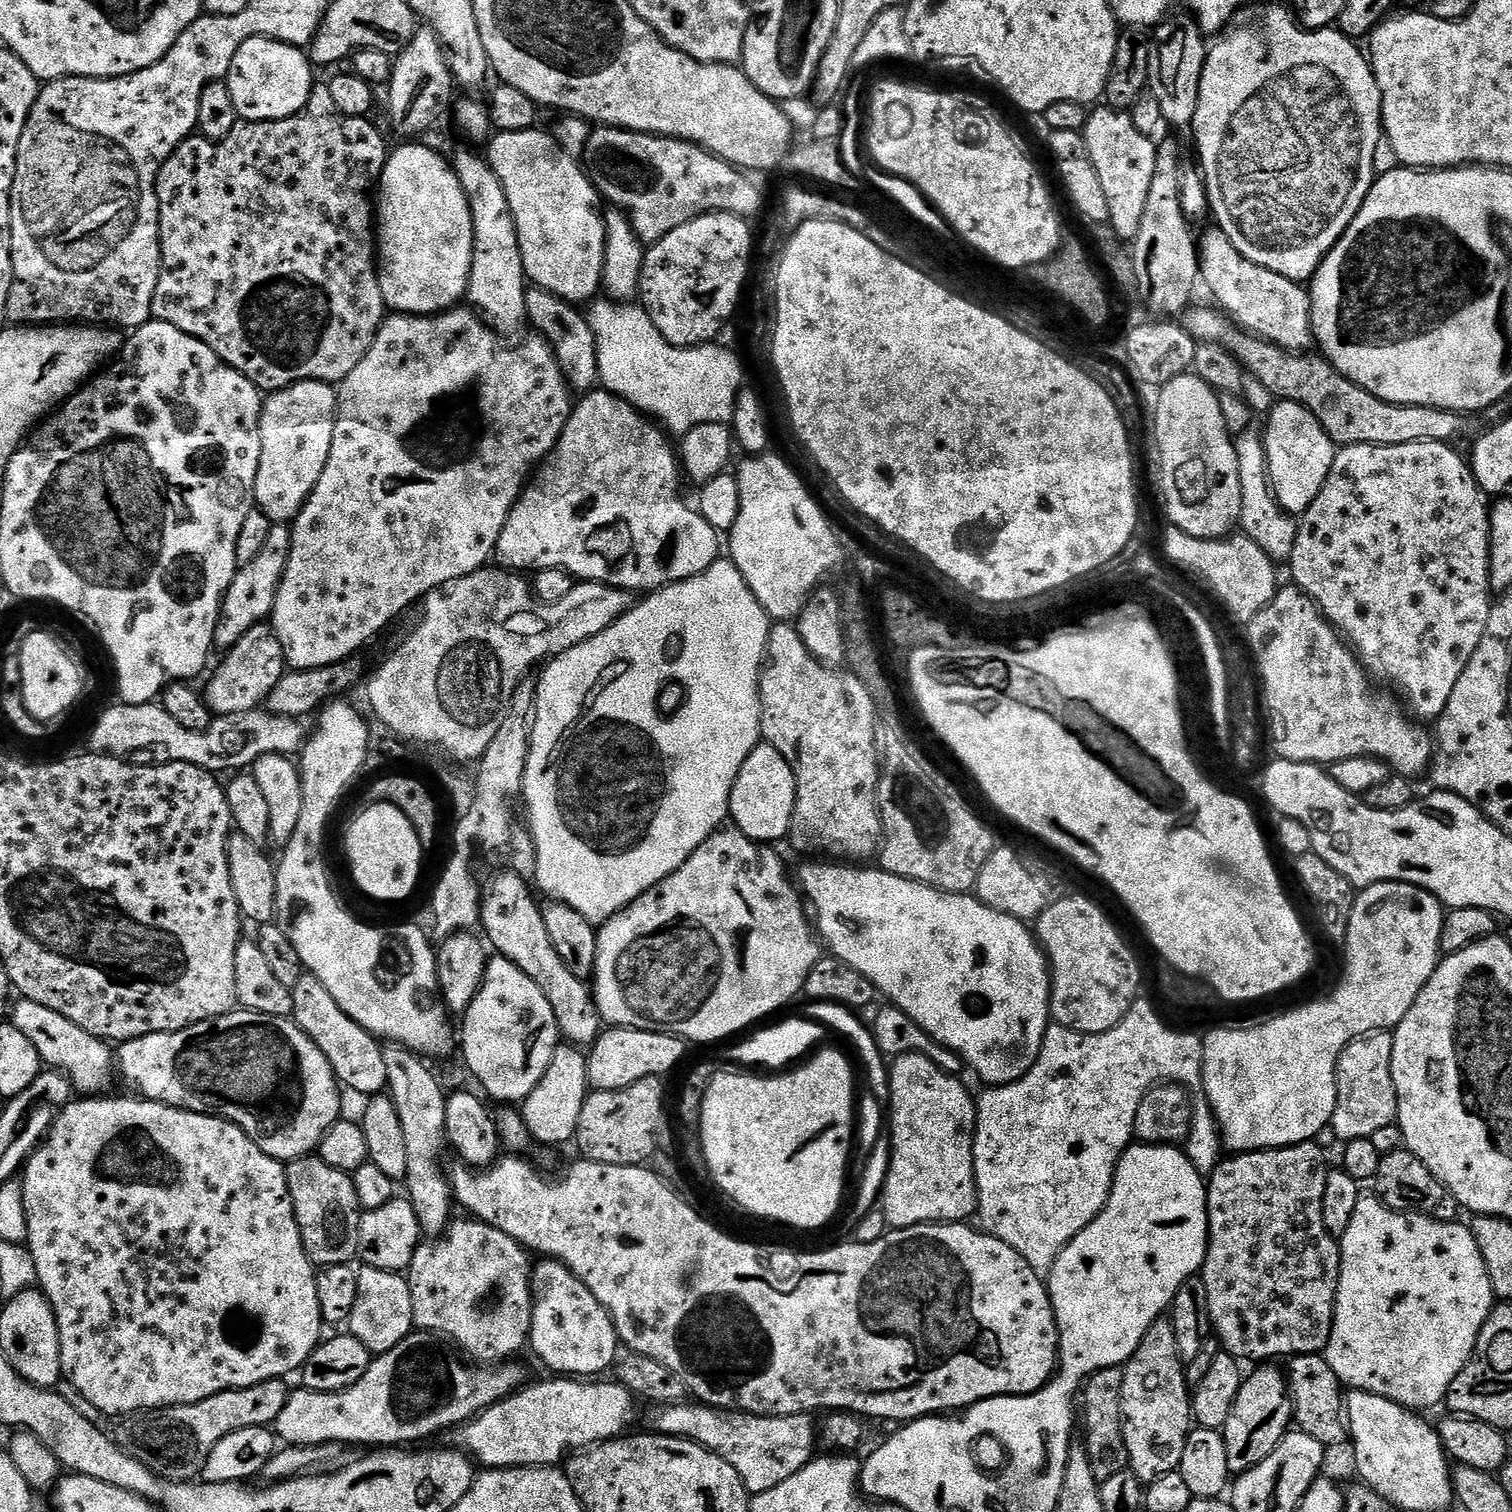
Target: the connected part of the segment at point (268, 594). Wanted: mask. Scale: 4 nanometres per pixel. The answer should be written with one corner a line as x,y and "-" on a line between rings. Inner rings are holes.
273,523
270,534
267,536
261,552
258,553
258,558
237,567
230,586
224,592
220,617
214,621
212,629
212,639
217,649
233,648
238,642
238,638
242,638
242,634
246,634
246,630
250,630
250,626
265,623
271,617
280,583
286,574
286,562
290,558
291,549
291,527
288,524

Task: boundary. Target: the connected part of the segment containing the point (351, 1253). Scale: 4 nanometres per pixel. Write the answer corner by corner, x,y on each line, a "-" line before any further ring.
315,1155
291,1161
286,1171
304,1249
313,1265
329,1268
335,1264
352,1264
357,1259
358,1222
362,1209
358,1194
354,1194
351,1175
334,1170
334,1166
326,1166
326,1162

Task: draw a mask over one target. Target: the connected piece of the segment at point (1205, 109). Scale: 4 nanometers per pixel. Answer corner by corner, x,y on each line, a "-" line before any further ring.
1280,4
1266,5
1261,20
1238,24
1229,27
1217,39
1221,40
1208,48
1200,79
1198,106
1190,125
1191,131
1196,131
1196,152
1200,155
1199,167
1202,169
1204,189
1208,192
1210,216
1216,219
1213,221
1226,234
1226,238
1234,242
1234,250
1238,250
1238,254
1250,258
1250,262
1258,266
1266,266
1266,270
1274,270
1274,274
1282,274
1282,278
1308,282
1316,275
1324,255
1339,242
1342,233
1350,226
1374,183
1374,149
1382,138
1382,94
1369,57
1362,51
1361,45
1335,27
1315,30
1301,28
1291,7
1284,5
1283,8

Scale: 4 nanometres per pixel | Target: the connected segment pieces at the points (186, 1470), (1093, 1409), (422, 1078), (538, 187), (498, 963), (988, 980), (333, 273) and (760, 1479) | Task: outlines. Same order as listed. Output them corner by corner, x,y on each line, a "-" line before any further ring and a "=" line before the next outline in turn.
283,1379
267,1380
261,1384
255,1384
249,1388
231,1388
228,1392
219,1392
202,1402
183,1404
173,1408
154,1408
150,1412
134,1412
131,1416
125,1416
114,1431
114,1439
120,1448
134,1457
142,1466
146,1466
154,1474
158,1474
167,1480
177,1482
192,1482
203,1473
206,1466
206,1458
210,1458
210,1450
218,1446
226,1434
234,1434
234,1430
246,1430
246,1426
275,1425
278,1414
282,1414
282,1406
286,1406
290,1395
=
1123,1367
1103,1368
1093,1376
1089,1376
1082,1388
1082,1404
1084,1400
1084,1437
1082,1443
1094,1470
1094,1478
1103,1481
1114,1474
1125,1471
1128,1462
1128,1451
1124,1441
1124,1421
1120,1419
1120,1391
1122,1390
=
391,1042
383,1045
382,1062
386,1066
388,1079
387,1095
391,1096
402,1122
402,1134
406,1134
406,1166
408,1175
406,1199
418,1214
420,1231
425,1237
436,1238
443,1233
453,1219
454,1201
452,1188
448,1184
446,1164
440,1159
448,1144
446,1130
446,1102
448,1096
440,1080
428,1069
429,1061
417,1052
411,1052
401,1044
=
536,128
521,132
496,132
487,141
486,159
498,174
510,202
512,217
518,230
518,242
522,250
525,277
535,287
545,288
550,294
577,306
591,301
602,288
604,279
604,255
606,254
605,213
600,212
602,197
592,185
592,177
582,167
577,157
564,152
555,135
540,132
=
493,955
488,962
484,984
474,1002
463,1013
464,1057
467,1071
496,1100
516,1106
542,1082
542,1074
550,1066
562,1037
554,1010
546,1002
546,994
534,986
514,962
505,956
=
804,862
800,868
800,880
798,888
803,899
810,905
814,913
814,924
818,929
819,939
823,947
836,959
846,962
846,966
852,966
858,970
858,974
868,978
876,987
877,993
884,996
889,1005
902,1009
926,1034
943,1046
949,1053
961,1056
988,1086
1009,1084
1018,1078
1022,1078
1034,1066
1038,1054
1042,1050
1044,1035
1050,1023
1052,1011
1052,974
1048,966
1048,958
1044,955
1033,929
1027,923
1010,914
1002,914
990,906
986,906
981,900
972,894
957,894
954,892
942,892
939,888
931,888
928,884
920,884
917,880
907,880
901,876
895,876
881,870
879,867
864,868
868,866
845,866
840,862
=
321,82
321,84
317,83
313,87
306,106
298,114
294,114
290,118
238,122
234,126
234,130
230,130
230,134
226,134
226,138
219,142
207,140
205,136
199,134
193,134
188,139
183,140
170,154
167,162
160,167
160,173
156,176
156,197
160,207
160,273
158,274
158,286
154,286
152,319
170,322
170,326
178,326
178,330
198,338
206,346
210,346
210,350
214,350
214,354
218,354
218,358
225,360
230,367
241,372
246,379
254,382
257,388
268,394
283,388
289,388
291,384
297,384
303,380
322,380
324,383
333,386
339,385
344,381
350,374
350,370
354,370
354,366
358,366
358,362
362,362
362,358
366,358
366,354
372,348
374,338
380,332
381,324
386,319
386,305
382,298
382,286
380,285
380,273
378,271
378,241
374,227
374,189
379,185
384,163
388,160
390,144
384,141
383,134
370,121
371,119
363,116
342,114
342,110
338,110
338,106
334,106
334,98
330,95
327,83
=
703,1402
665,1404
657,1407
652,1416
652,1424
662,1436
682,1436
692,1440
706,1450
718,1454
734,1470
752,1496
766,1490
774,1490
786,1478
798,1474
817,1455
818,1428
812,1425
813,1417
802,1416
756,1416
753,1412
737,1412
722,1408
709,1408

